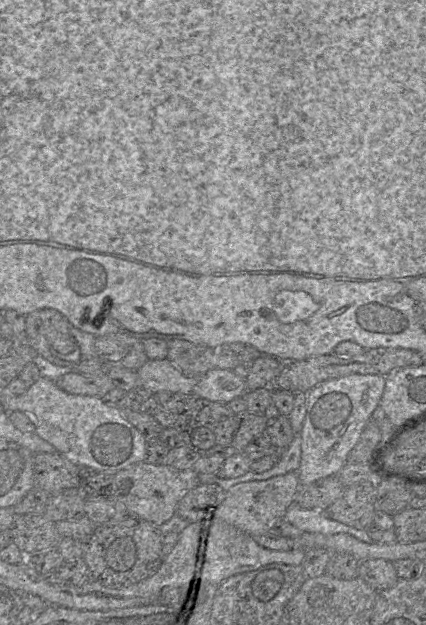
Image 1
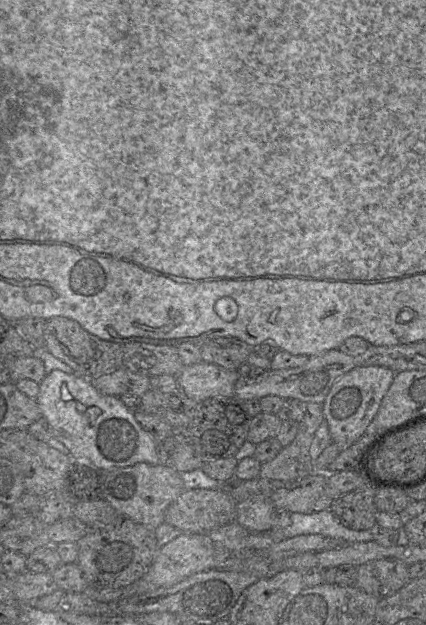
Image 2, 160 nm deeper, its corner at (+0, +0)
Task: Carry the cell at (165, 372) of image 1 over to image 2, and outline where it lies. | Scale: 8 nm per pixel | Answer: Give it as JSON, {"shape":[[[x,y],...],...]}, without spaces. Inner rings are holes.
{"shape":[[[205,362],[184,365],[176,375],[180,390],[196,402],[215,396],[234,396],[239,378],[237,370]]]}

